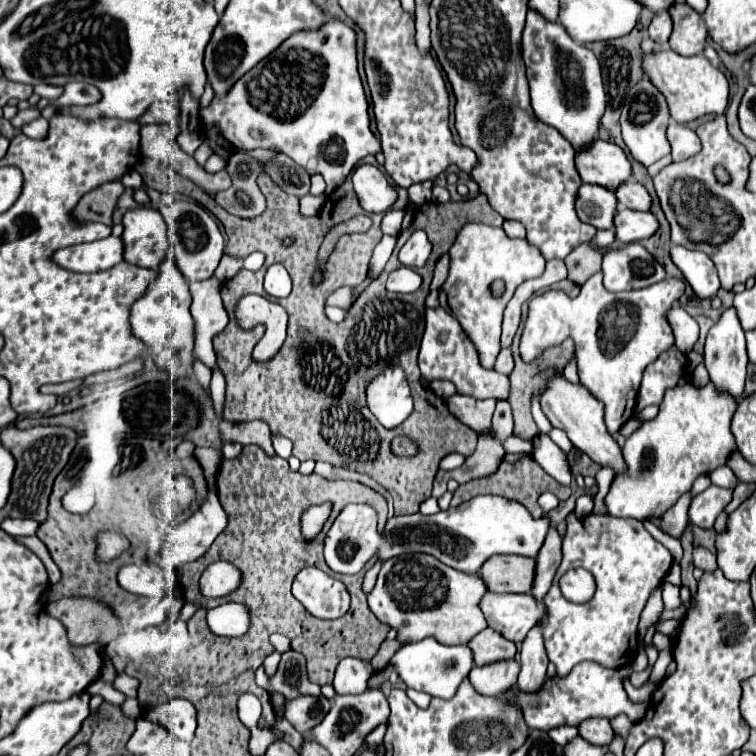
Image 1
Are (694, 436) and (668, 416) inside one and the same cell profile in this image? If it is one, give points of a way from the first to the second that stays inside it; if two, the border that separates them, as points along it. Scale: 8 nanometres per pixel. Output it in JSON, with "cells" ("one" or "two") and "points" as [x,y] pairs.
{"cells":"one","points":[[693,421]]}

